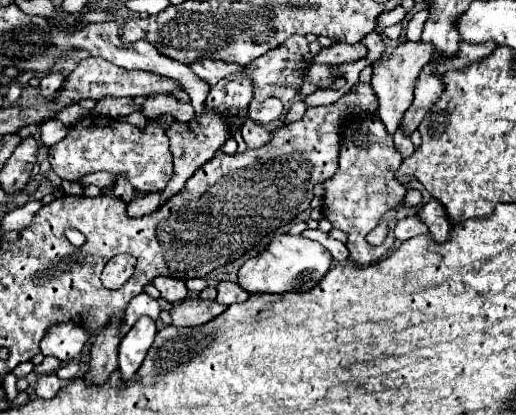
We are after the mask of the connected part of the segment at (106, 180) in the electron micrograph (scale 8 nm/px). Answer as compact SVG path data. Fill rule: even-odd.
M93 172L93 174L89 174L89 176L81 178L81 180L83 180L85 186L87 186L87 184L95 184L95 186L99 186L99 188L111 186L111 184L115 182L113 176L109 176L109 172Z

